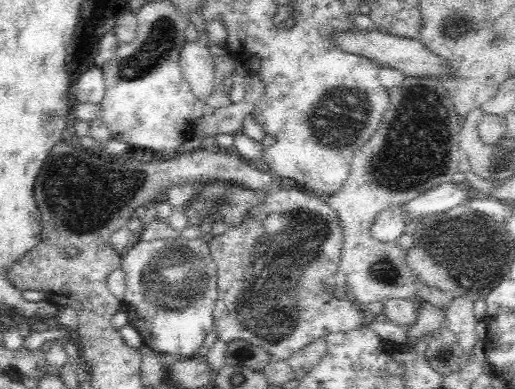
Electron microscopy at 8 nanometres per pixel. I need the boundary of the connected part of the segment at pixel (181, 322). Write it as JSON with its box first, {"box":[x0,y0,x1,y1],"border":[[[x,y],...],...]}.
{"box":[121,237,218,360],"border":[[[182,237],[176,239],[159,239],[154,241],[138,240],[135,241],[121,257],[121,269],[125,273],[125,292],[122,299],[122,310],[128,317],[128,323],[138,331],[140,337],[142,337],[142,343],[157,353],[169,353],[170,355],[176,355],[181,360],[190,360],[192,357],[197,356],[198,349],[202,347],[204,338],[208,333],[214,331],[214,307],[216,299],[218,299],[218,274],[217,267],[212,260],[212,254],[210,254],[210,248],[208,244],[208,238],[198,239],[184,239]]]}

